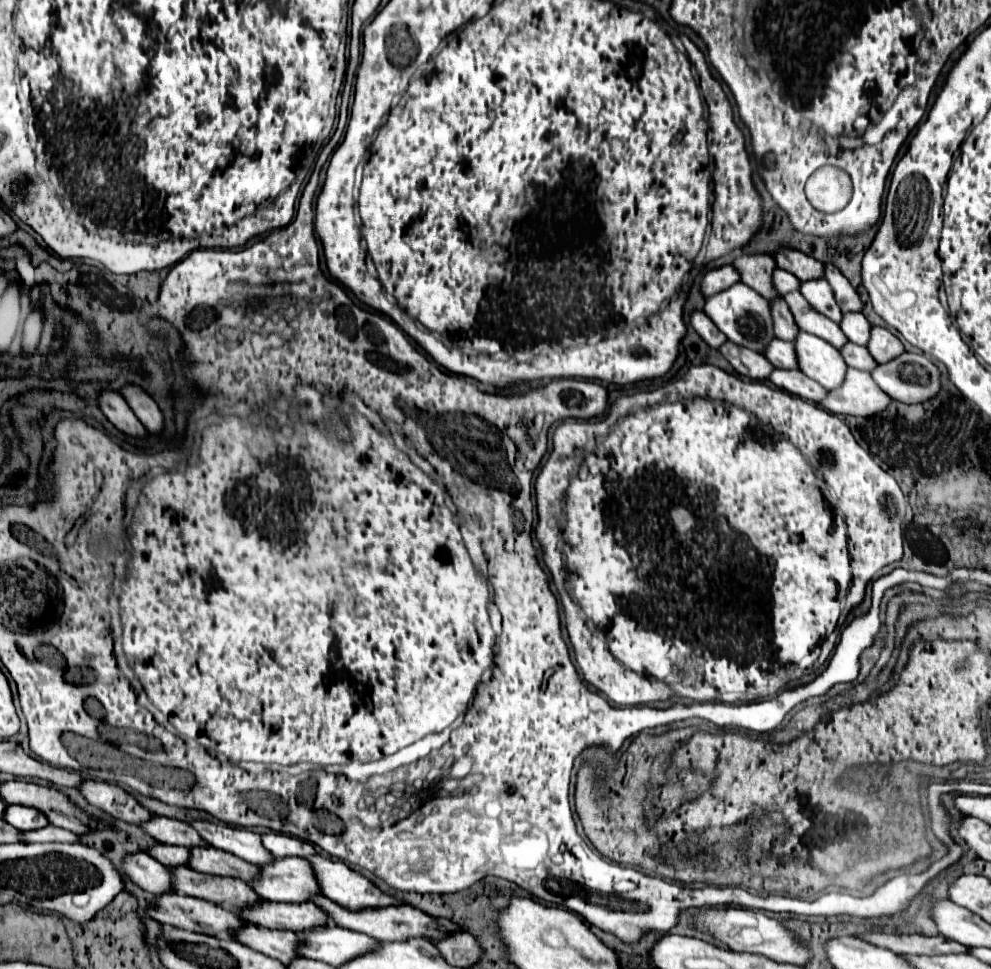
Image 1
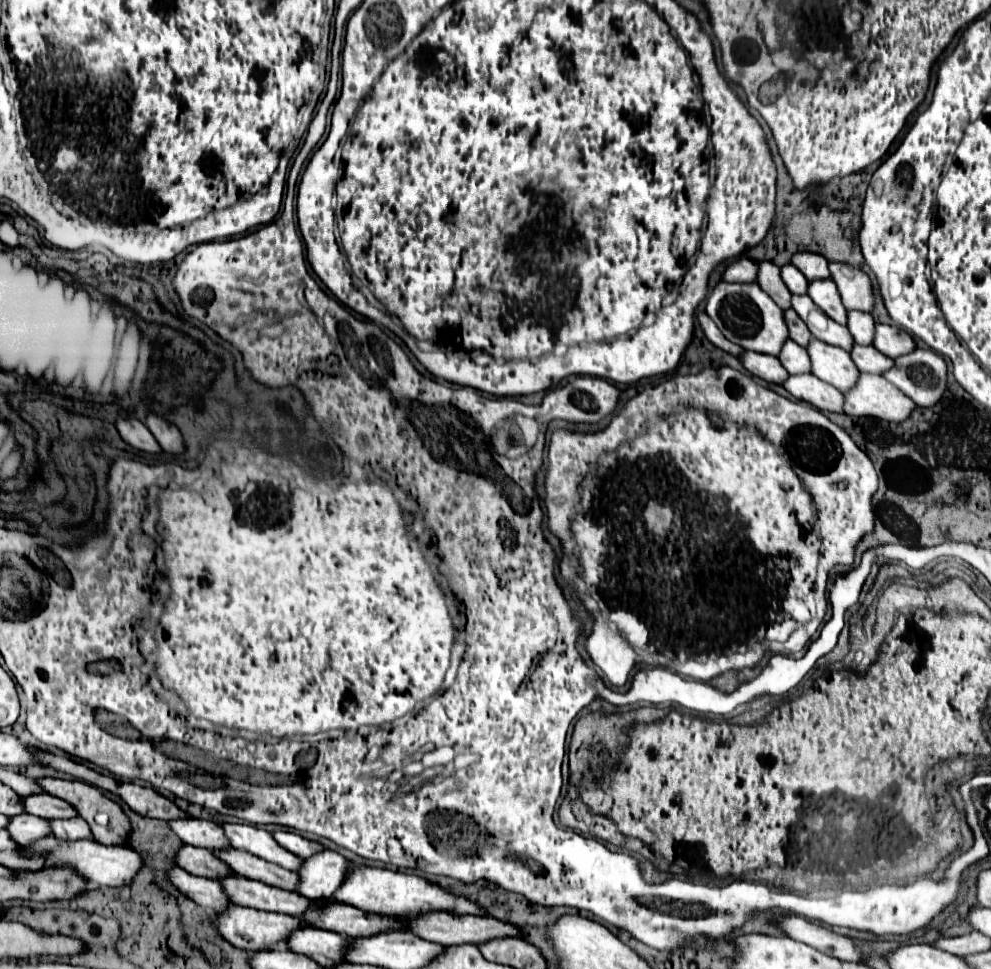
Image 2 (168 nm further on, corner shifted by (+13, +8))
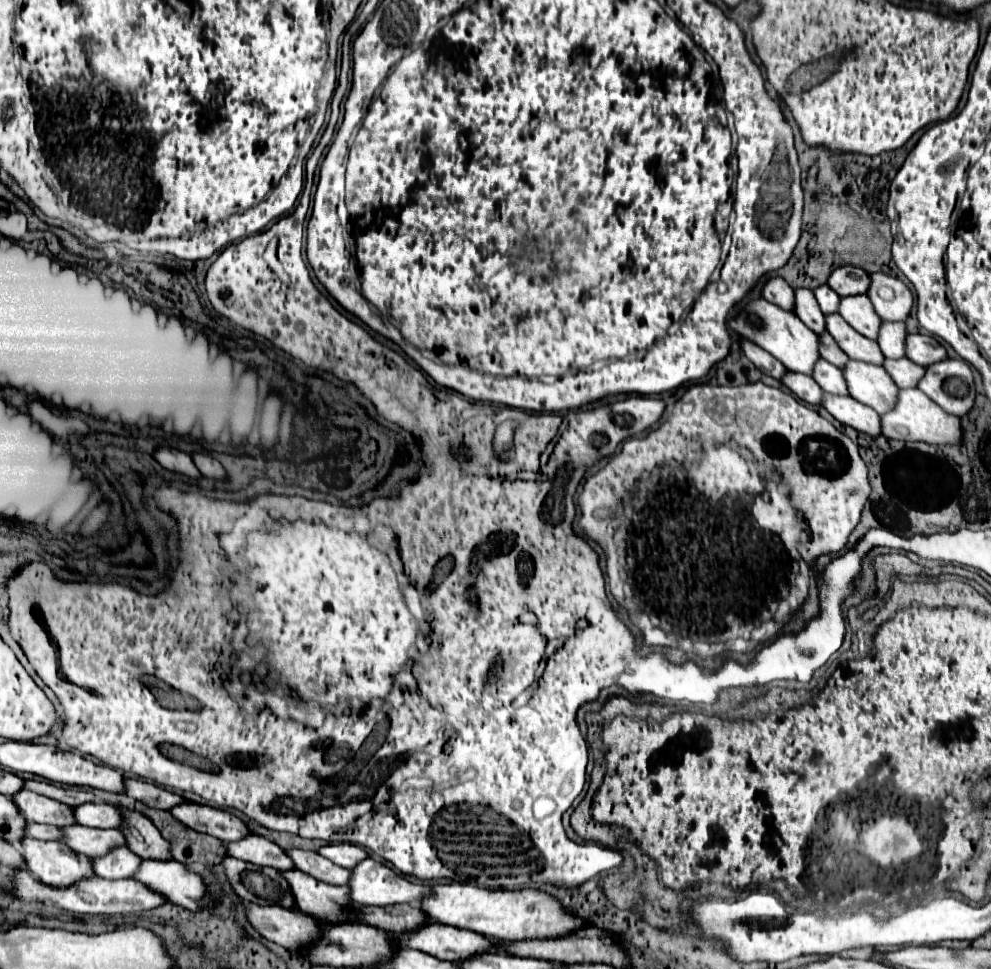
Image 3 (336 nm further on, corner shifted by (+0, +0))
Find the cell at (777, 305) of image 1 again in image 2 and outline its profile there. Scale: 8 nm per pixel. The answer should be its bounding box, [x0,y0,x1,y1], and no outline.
[785,310,811,346]

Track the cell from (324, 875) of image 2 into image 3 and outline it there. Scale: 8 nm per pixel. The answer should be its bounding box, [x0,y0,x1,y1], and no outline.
[350,858,430,906]

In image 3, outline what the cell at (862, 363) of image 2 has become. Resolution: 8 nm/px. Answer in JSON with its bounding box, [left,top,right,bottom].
[884,358,926,388]

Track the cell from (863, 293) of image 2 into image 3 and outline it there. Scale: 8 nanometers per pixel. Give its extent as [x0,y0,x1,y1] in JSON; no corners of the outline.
[868,272,914,322]

